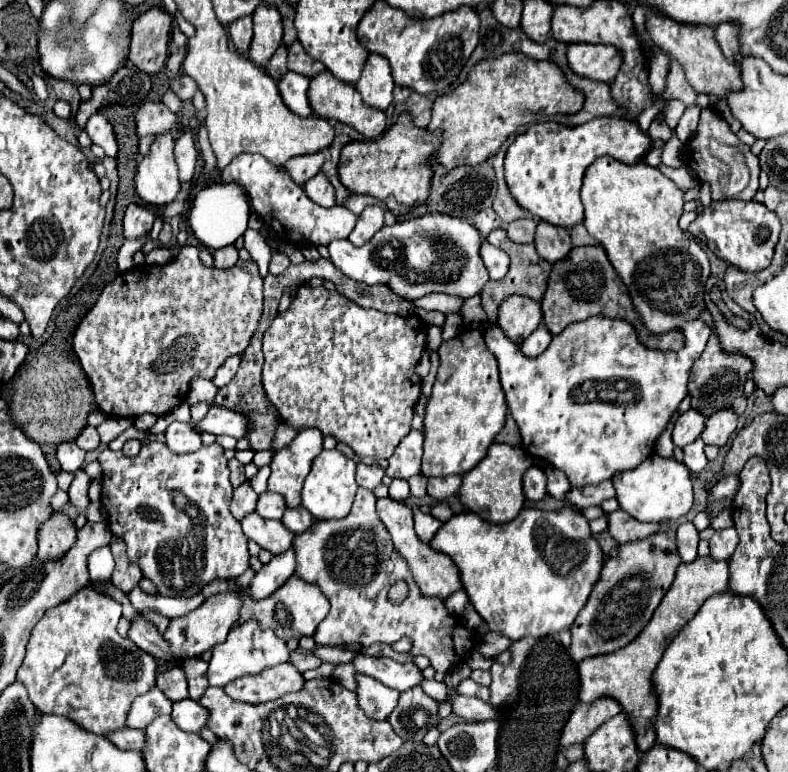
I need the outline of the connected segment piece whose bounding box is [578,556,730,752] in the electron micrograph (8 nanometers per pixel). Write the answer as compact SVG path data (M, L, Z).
M710 556L696 558L690 564L680 564L676 570L676 578L664 596L664 602L656 608L656 614L648 622L648 626L638 634L636 642L630 642L624 650L616 650L616 654L604 654L584 659L579 663L580 691L579 700L590 704L596 700L596 696L612 696L616 698L624 712L632 718L634 730L636 730L636 744L640 746L640 752L650 750L656 744L656 718L658 718L658 696L654 694L652 686L652 674L666 650L666 646L672 642L672 638L680 632L680 626L684 626L696 610L704 604L706 598L726 592L730 580L730 566L726 560L714 560Z

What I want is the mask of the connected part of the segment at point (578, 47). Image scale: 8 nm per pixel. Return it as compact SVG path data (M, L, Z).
M568 44L570 68L586 78L612 82L622 66L622 52L610 44Z

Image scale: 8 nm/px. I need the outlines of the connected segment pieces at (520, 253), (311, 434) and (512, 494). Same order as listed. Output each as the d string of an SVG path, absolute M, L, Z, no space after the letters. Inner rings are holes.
M502 228L498 230L492 230L488 234L488 242L500 250L504 250L508 256L510 256L510 268L508 268L508 274L504 276L504 280L490 280L484 290L482 290L482 308L484 312L488 314L488 322L494 326L496 320L498 320L498 308L502 304L504 298L512 296L512 294L520 294L520 296L528 296L532 300L542 300L544 296L544 290L546 290L546 284L548 284L548 276L550 276L550 270L552 270L552 264L550 262L544 262L538 254L536 254L536 248L534 244L516 244L512 242L506 232Z
M316 428L300 432L288 446L278 450L270 462L272 474L268 478L268 490L286 498L290 508L300 506L302 482L310 472L312 460L322 452L322 434Z
M492 444L488 448L486 458L474 470L462 476L462 486L458 492L460 502L488 522L502 524L516 518L518 510L524 506L522 478L530 466L532 466L532 456L524 448L516 448L510 444Z

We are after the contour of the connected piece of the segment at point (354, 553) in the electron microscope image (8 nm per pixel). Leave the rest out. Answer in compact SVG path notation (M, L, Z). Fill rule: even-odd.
M358 488L352 512L344 520L314 520L314 524L298 534L294 538L294 552L296 552L296 574L310 584L316 584L326 598L330 600L330 612L324 618L324 622L318 624L314 632L314 642L318 646L336 646L336 648L348 648L350 644L358 646L370 646L374 642L392 644L402 638L412 640L412 656L426 656L436 672L450 672L458 664L466 662L468 654L476 646L476 630L462 624L460 618L448 612L444 600L440 598L428 598L420 594L416 582L412 580L412 574L408 566L404 566L404 560L394 552L392 540L388 538L388 530L384 530L384 524L380 522L376 514L376 496L370 490ZM404 580L408 584L408 596L404 602L396 604L388 598L388 592L394 582Z

